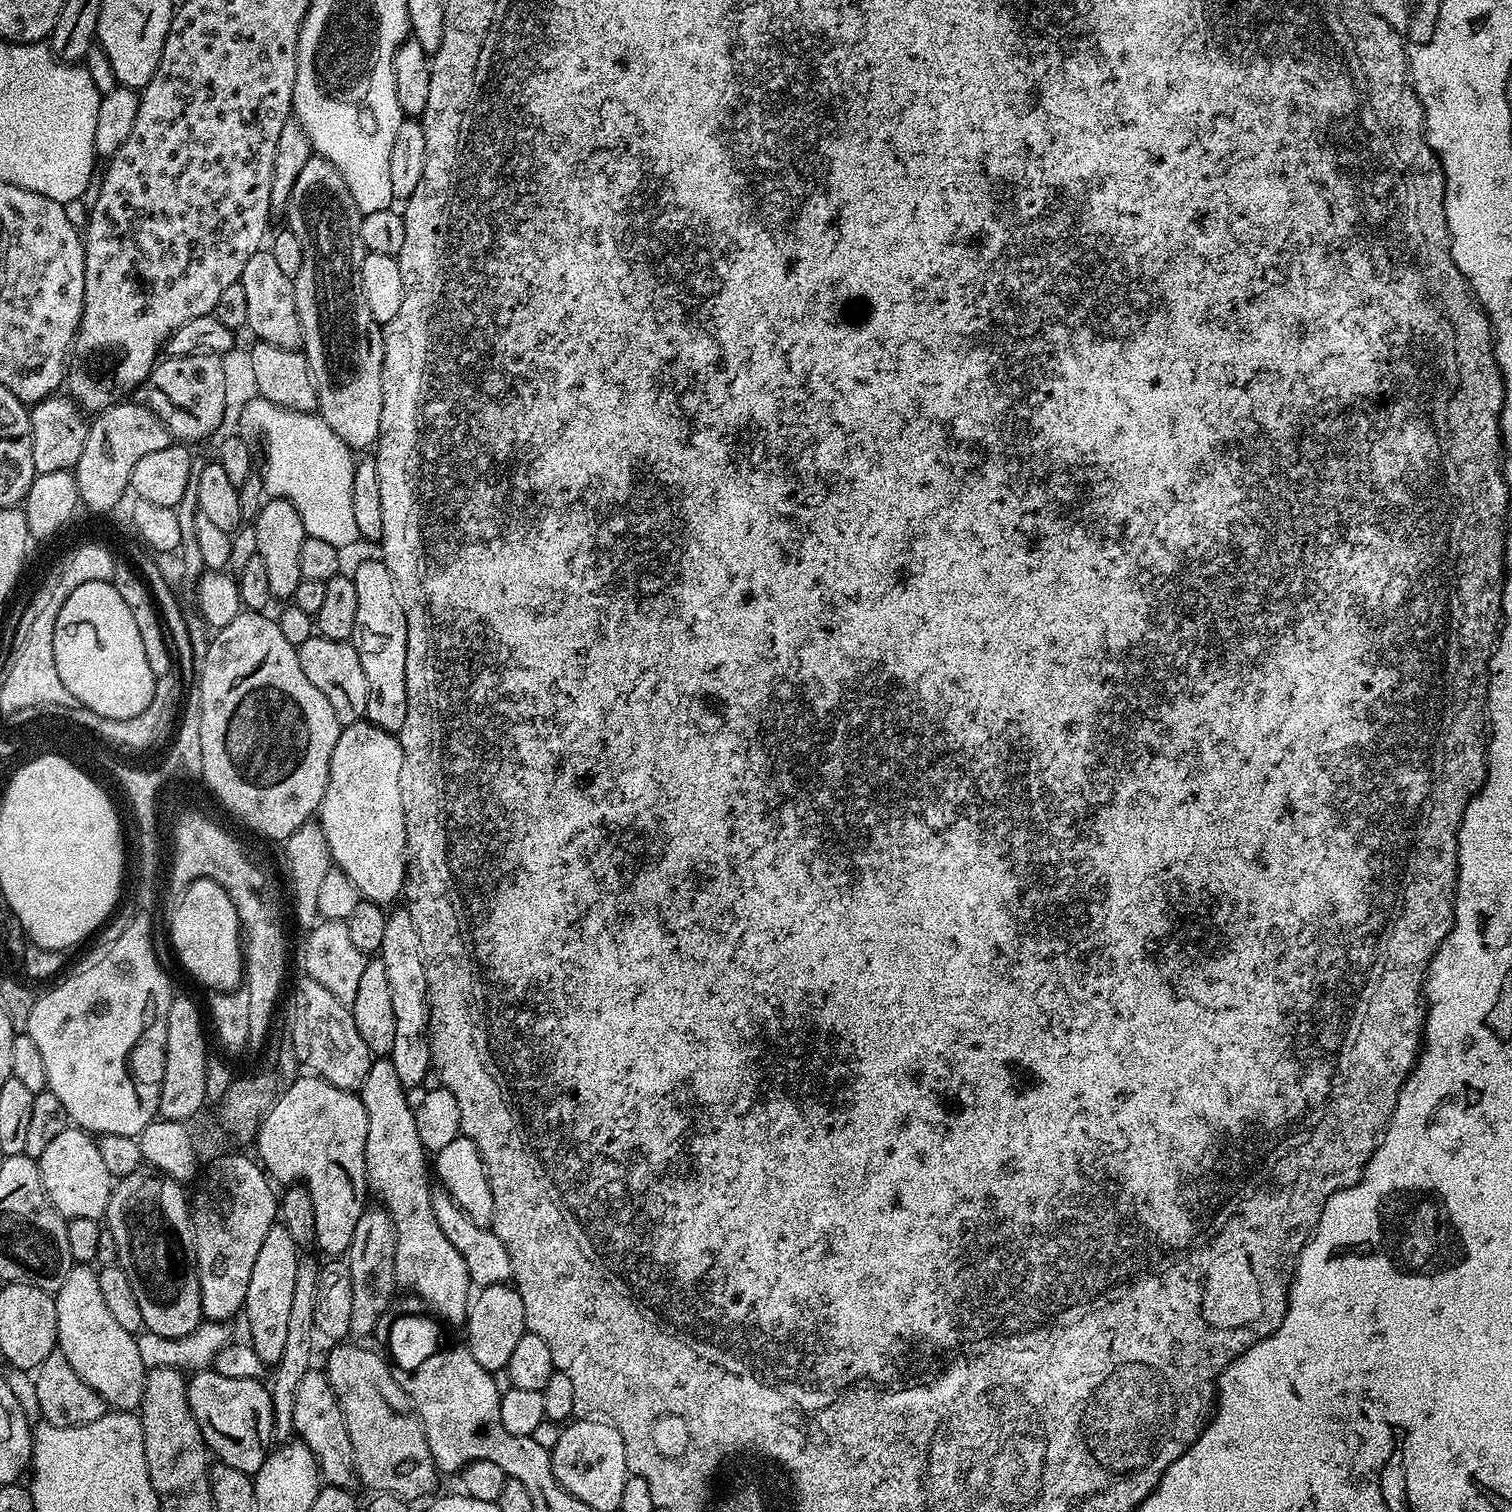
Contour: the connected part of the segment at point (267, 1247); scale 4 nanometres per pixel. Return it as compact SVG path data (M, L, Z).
M279 1222L273 1224L266 1233L266 1238L258 1250L258 1258L254 1262L254 1271L250 1273L248 1287L249 1341L254 1342L252 1349L264 1365L275 1366L282 1358L282 1350L286 1347L286 1334L290 1330L288 1315L292 1312L292 1303L296 1300L296 1275L300 1272L300 1260L294 1238L290 1238L290 1230Z

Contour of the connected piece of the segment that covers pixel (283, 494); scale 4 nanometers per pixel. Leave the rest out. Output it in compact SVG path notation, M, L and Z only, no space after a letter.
M260 395L256 396L252 401L246 403L245 410L242 412L241 429L249 428L252 432L257 432L264 439L264 470L262 469L262 477L264 480L264 491L269 497L288 500L294 510L298 510L298 518L302 518L302 526L305 533L314 538L322 538L322 542L330 542L330 546L344 550L347 544L357 543L360 540L360 531L354 522L354 506L352 505L352 495L354 494L354 474L356 473L356 460L354 459L353 449L348 447L346 442L342 442L338 438L338 434L334 434L334 430L330 430L330 426L326 426L326 422L319 414L311 412L291 412L285 408L274 406L274 402L270 402Z

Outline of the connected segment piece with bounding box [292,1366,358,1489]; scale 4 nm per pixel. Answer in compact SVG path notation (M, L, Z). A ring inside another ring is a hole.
M309 1368L306 1374L302 1374L302 1382L298 1382L298 1394L294 1396L292 1426L295 1435L314 1454L323 1483L351 1489L352 1483L355 1485L358 1477L350 1430L346 1430L346 1417L342 1414L342 1406L330 1386L327 1371L320 1369L319 1372L318 1368Z

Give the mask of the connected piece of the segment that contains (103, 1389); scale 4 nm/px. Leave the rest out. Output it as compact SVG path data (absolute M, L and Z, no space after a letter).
M73 1263L70 1274L66 1274L66 1282L54 1293L56 1298L56 1313L58 1314L58 1330L56 1342L58 1350L74 1366L74 1374L86 1382L86 1386L98 1393L104 1399L105 1405L116 1410L136 1410L140 1407L146 1369L138 1354L136 1336L122 1330L118 1322L110 1314L106 1301L102 1299L102 1289L98 1287L97 1269L92 1264Z

